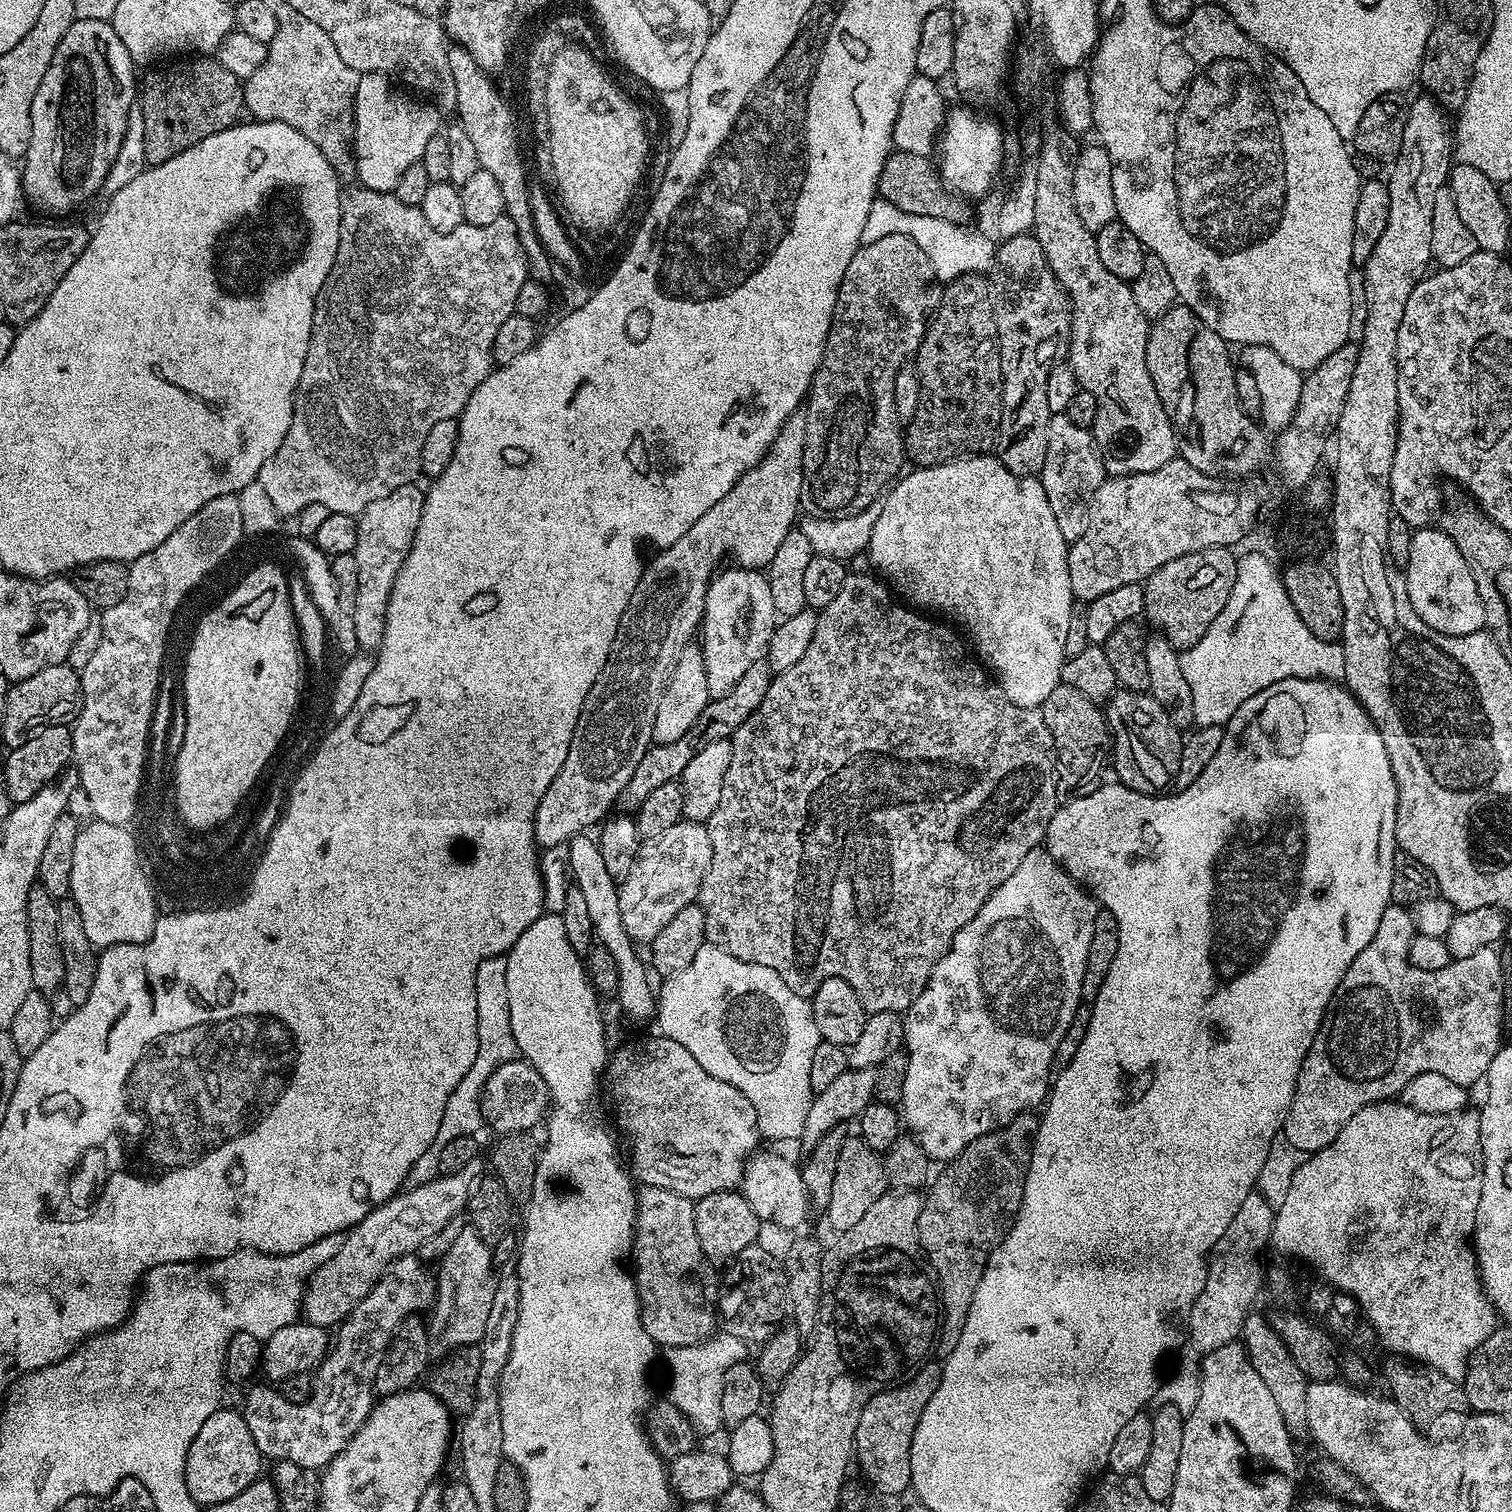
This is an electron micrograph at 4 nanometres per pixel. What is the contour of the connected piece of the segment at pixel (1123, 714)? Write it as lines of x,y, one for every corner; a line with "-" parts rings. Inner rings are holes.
1117,690
1106,701
1106,719
1114,737
1115,779
1135,792
1160,794
1171,789
1180,769
1184,740
1181,729
1170,722
1170,714
1148,692

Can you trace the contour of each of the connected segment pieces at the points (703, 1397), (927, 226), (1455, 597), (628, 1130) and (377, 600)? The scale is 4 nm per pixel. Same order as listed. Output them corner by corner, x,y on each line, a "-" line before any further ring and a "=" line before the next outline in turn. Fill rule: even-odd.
713,1334
701,1344
678,1346
667,1349
668,1372
672,1375
672,1385
667,1395
672,1404
690,1418
692,1425
701,1433
716,1432
722,1428
720,1407
722,1406
722,1390
724,1379
729,1370
736,1364
745,1363
744,1356
750,1351
749,1345
736,1336
727,1334
=
877,199
870,206
870,214
866,217
866,224
862,226
861,244
878,242
878,238
886,238
889,234
906,234
906,238
914,238
918,246
922,246
926,258
930,258
930,266
934,266
936,279
941,282
956,280
971,272
981,274
991,273
996,263
997,241
983,236
980,232
971,232
968,226
951,224
942,218
930,218
922,214
908,214
900,210
889,200
=
1429,526
1413,531
1410,562
1404,572
1404,581
1410,594
1410,606
1418,610
1418,618
1422,618
1426,626
1451,636
1474,634
1484,628
1482,598
1478,598
1474,574
1470,574
1470,566
1466,566
1462,550
1458,550
1447,532
1439,527
=
659,1034
632,1040
617,1052
615,1049
608,1061
606,1084
612,1087
612,1100
616,1103
615,1127
620,1127
632,1143
631,1175
641,1185
670,1190
693,1202
706,1198
706,1194
741,1187
744,1164
762,1144
756,1111
742,1090
730,1086
730,1082
721,1082
714,1074
706,1074
684,1046
=
415,483
398,486
394,494
386,494
386,498
378,498
378,502
370,502
366,510
362,510
356,521
358,526
358,542
355,558
358,562
358,594
354,594
354,614
351,622
354,626
356,647
360,650
375,650
380,647
382,634
386,630
386,606
390,602
390,590
394,586
394,578
398,578
398,570
402,570
402,562
412,549
414,534
418,530
418,522
422,522
422,506
424,492
416,488

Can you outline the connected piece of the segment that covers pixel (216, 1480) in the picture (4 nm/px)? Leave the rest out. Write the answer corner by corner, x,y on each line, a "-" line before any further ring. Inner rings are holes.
225,1406
219,1412
210,1414
210,1418
206,1418
206,1422
202,1422
202,1430
198,1430
198,1434
186,1454
186,1466
184,1467
186,1490
190,1490
190,1498
194,1498
197,1506
226,1502
230,1498
242,1494
242,1490
246,1490
246,1486
250,1486
261,1475
262,1457
254,1442
254,1434
250,1434
250,1426
246,1426
243,1415
239,1411
231,1412
230,1408

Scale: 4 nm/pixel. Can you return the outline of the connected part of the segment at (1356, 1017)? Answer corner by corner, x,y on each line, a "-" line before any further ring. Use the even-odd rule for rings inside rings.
1389,903
1374,938
1350,962
1324,1012
1302,1070
1298,1070
1294,1098
1282,1129
1291,1145
1309,1154
1330,1146
1358,1110
1399,1097
1406,1082
1418,1078
1418,1074
1443,1074
1450,1082
1465,1086
1487,1077
1490,1062
1502,1047
1500,1031
1504,1028
1504,964
1497,949
1478,950
1470,958
1453,960
1446,970
1418,970
1408,960
1408,943
1417,934
1411,911
1405,905

